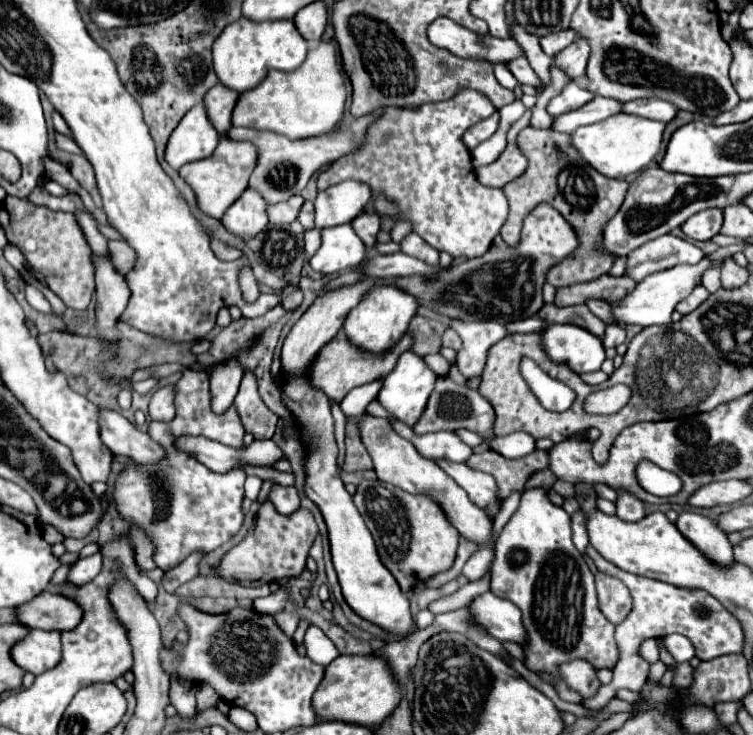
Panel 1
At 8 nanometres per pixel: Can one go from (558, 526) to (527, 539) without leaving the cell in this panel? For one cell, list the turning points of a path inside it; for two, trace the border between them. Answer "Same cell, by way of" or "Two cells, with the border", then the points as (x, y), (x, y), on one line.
Same cell, by way of (555, 523), (547, 531)

